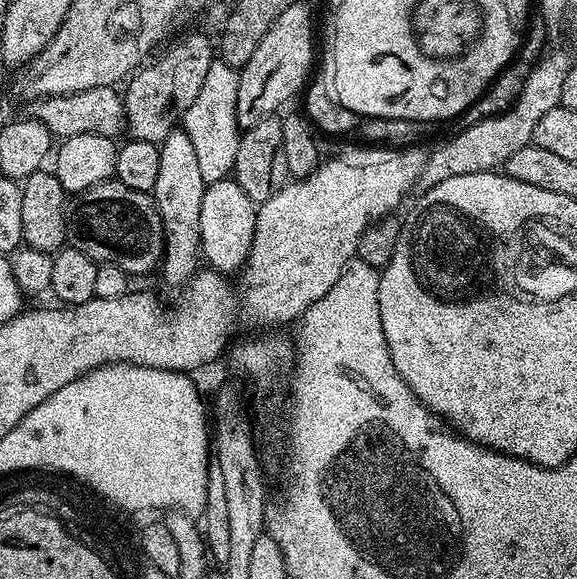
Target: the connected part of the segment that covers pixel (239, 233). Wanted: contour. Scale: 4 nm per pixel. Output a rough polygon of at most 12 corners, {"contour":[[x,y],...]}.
{"contour":[[234,178],[207,186],[199,246],[212,269],[247,262],[257,205]]}

